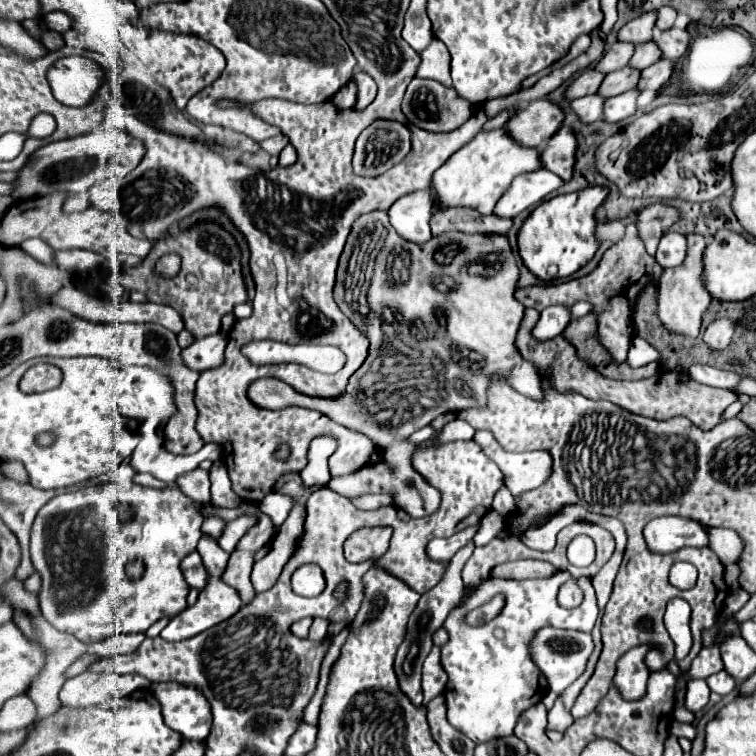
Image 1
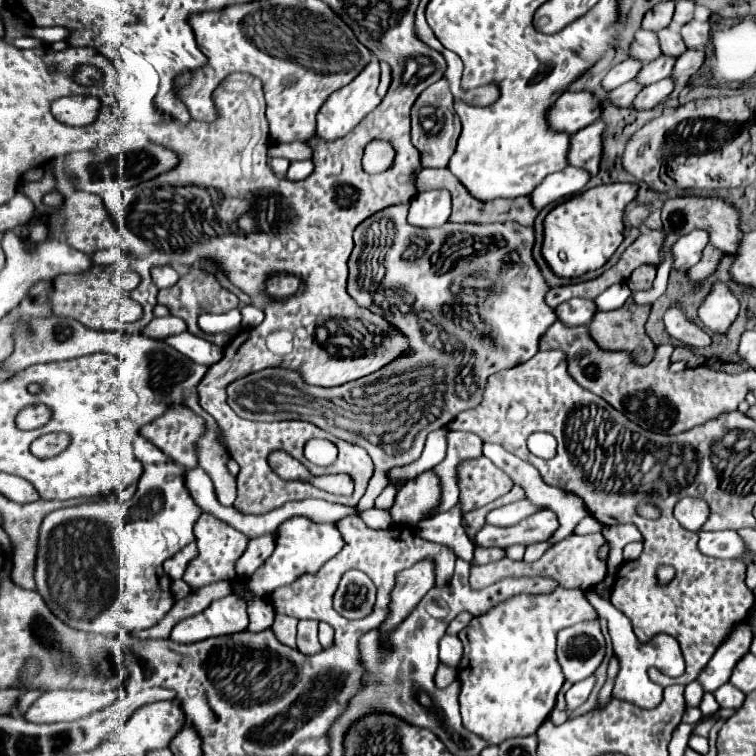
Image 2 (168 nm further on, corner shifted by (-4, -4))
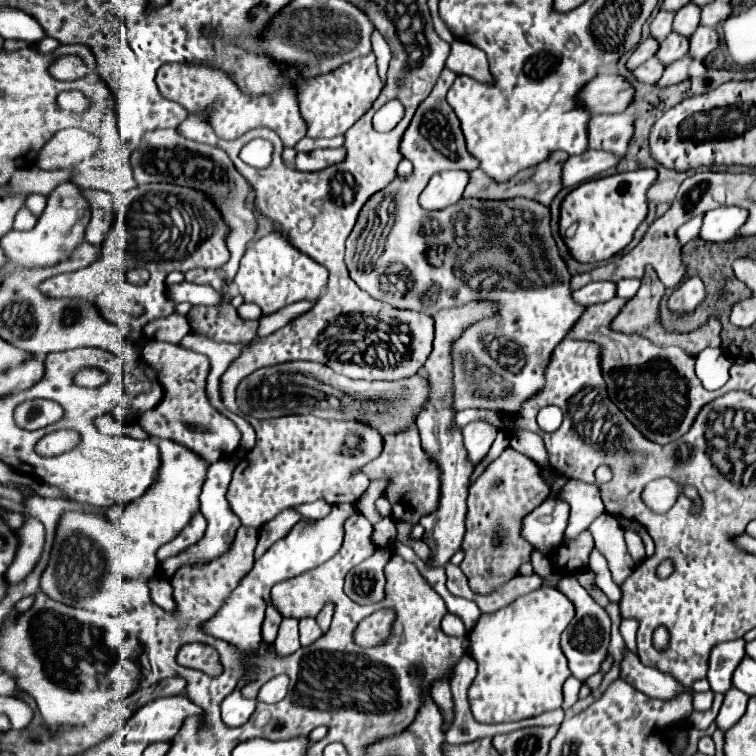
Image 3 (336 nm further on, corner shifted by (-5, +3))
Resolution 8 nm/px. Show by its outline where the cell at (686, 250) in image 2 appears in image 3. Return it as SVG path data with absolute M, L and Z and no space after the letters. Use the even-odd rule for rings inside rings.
M721 206L707 212L701 228L701 238L709 242L725 242L733 240L739 228L747 222L749 210L739 206Z

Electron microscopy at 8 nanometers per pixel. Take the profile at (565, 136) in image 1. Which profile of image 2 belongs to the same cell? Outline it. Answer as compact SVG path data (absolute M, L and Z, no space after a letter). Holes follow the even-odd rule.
M598 119L570 137L570 165L572 167L582 167L592 177L598 173L600 151L602 151L600 135L604 129L606 125Z

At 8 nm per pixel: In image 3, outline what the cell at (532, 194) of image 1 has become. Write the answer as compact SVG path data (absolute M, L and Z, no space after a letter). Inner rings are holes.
M587 150L579 156L571 156L565 166L563 166L563 184L565 188L579 186L601 172L613 168L619 164L619 156L613 152L603 152L603 150Z

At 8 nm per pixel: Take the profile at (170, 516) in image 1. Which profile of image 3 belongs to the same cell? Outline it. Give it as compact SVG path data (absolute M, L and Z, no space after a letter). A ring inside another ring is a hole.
M161 440L159 450L161 468L157 482L143 498L135 500L135 524L141 526L131 526L131 532L125 534L103 514L67 512L61 518L49 566L41 576L41 590L47 596L73 608L109 616L121 616L151 600L147 578L159 572L155 552L173 540L197 512L199 492L209 468L209 462L173 440ZM131 572L143 572L143 576L133 578Z

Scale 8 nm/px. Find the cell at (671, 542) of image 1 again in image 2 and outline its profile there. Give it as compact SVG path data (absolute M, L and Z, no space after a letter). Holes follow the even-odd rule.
M700 531L698 549L708 557L742 559L746 555L744 543L736 531Z

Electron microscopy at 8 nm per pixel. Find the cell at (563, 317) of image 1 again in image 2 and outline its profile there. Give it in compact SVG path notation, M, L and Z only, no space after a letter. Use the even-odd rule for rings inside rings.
M570 299L556 307L558 321L564 323L566 327L582 327L594 317L594 313L596 313L596 305L594 301L588 299Z

